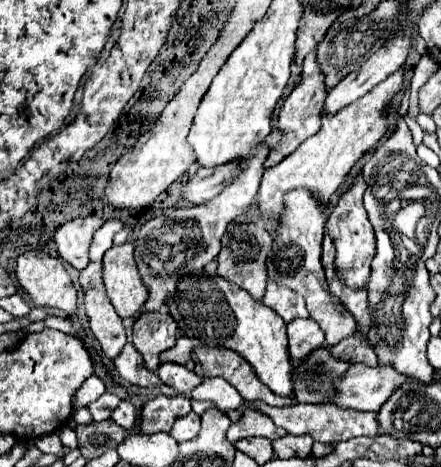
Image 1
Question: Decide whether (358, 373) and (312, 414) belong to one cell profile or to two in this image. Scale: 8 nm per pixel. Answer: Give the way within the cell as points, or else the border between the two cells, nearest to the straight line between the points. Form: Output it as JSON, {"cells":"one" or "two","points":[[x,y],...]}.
{"cells":"two","points":[[331,402],[334,402],[337,406],[357,409],[358,411],[377,412]]}

